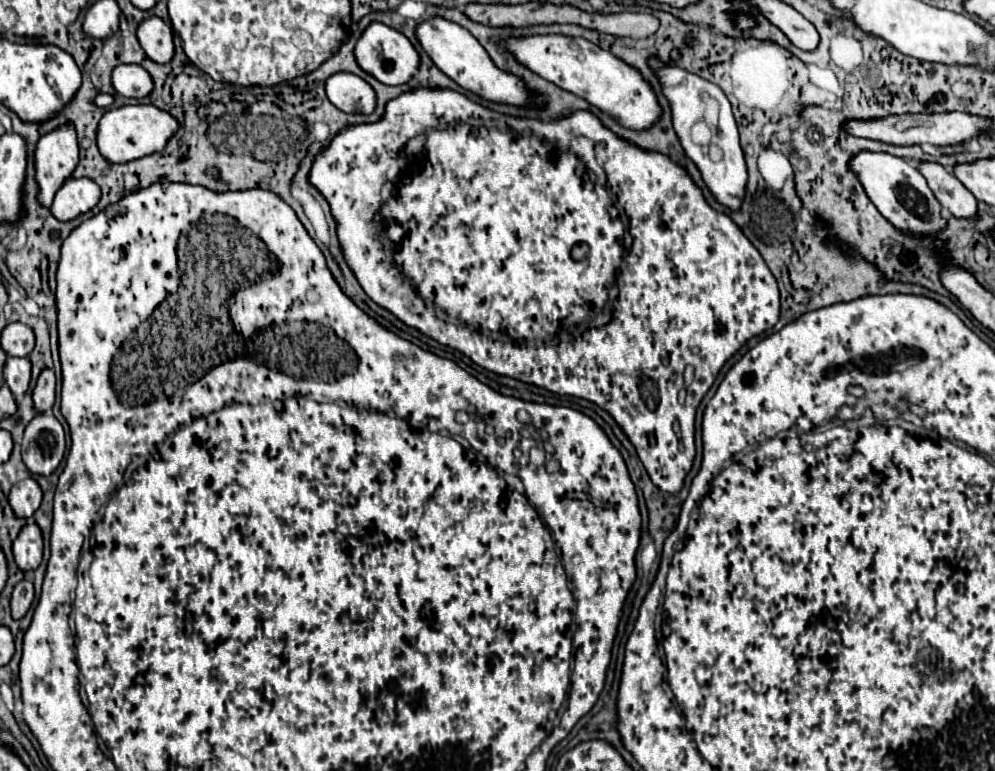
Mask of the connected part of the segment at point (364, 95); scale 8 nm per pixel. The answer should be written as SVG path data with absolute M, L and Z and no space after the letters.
M336 72L326 80L328 100L342 112L370 114L376 106L376 94L368 82L350 72Z

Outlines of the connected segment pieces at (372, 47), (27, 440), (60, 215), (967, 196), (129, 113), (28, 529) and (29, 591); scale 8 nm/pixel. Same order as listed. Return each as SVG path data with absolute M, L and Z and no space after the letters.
M370 22L370 26L362 32L362 36L356 42L354 56L356 56L358 66L364 72L368 72L370 76L374 76L376 80L380 80L382 84L404 84L404 82L408 82L420 64L418 52L410 44L410 40L404 34L400 34L398 30L394 30L382 22Z
M52 412L36 414L26 426L22 440L22 460L32 474L50 476L62 462L66 450L64 428Z
M68 178L54 196L50 208L52 216L58 220L74 220L76 216L88 212L100 200L100 188L90 178Z
M922 162L918 168L922 176L926 178L930 190L942 204L942 208L946 208L956 218L976 220L978 206L976 206L974 194L950 170L946 170L940 164L930 164L930 162Z
M136 104L136 106L120 106L108 110L98 124L98 150L112 164L124 164L152 152L158 152L166 146L168 138L178 130L178 122L164 110L152 104Z
M28 524L22 528L18 538L14 540L14 560L18 568L26 574L34 572L42 562L42 534L36 524Z
M22 580L14 586L14 592L12 592L12 618L14 620L20 620L26 616L26 612L30 610L32 606L32 600L34 600L34 586L30 580Z

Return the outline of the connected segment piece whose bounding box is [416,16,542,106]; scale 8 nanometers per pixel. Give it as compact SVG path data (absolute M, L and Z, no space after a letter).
M432 16L416 26L416 38L420 40L422 48L432 58L432 62L462 88L476 92L490 102L506 102L506 104L516 104L516 106L542 102L542 96L534 96L534 98L528 96L526 86L520 78L498 70L494 62L490 60L490 56L486 54L486 50L480 46L480 42L472 34L468 34L468 30L464 30L460 24L446 20L442 16Z

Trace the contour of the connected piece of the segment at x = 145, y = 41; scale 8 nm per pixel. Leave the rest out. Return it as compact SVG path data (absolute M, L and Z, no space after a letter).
M150 16L144 22L140 22L138 40L150 60L154 60L158 64L166 64L172 60L172 56L174 56L172 30L162 18Z

